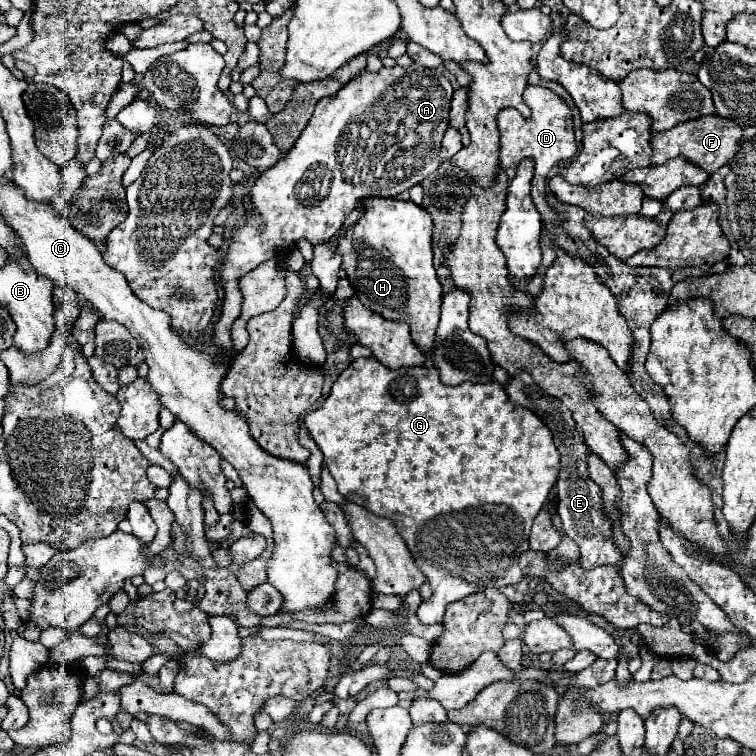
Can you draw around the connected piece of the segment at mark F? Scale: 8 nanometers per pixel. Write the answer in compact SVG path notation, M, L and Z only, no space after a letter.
M707 115L701 119L693 119L693 121L675 125L669 131L651 135L651 147L653 147L651 165L663 165L665 161L673 157L685 157L689 163L713 175L713 171L723 167L735 155L735 151L739 149L741 137L743 137L743 129L731 123L731 119L721 119L719 115L711 115L711 117Z

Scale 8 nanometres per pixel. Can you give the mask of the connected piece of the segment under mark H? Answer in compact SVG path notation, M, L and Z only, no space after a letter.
M371 197L361 199L359 205L365 207L365 215L337 235L337 253L343 257L341 269L345 269L357 299L367 309L385 319L407 321L413 343L423 353L429 353L435 341L437 305L443 299L443 287L433 267L431 215L423 207L403 199Z

